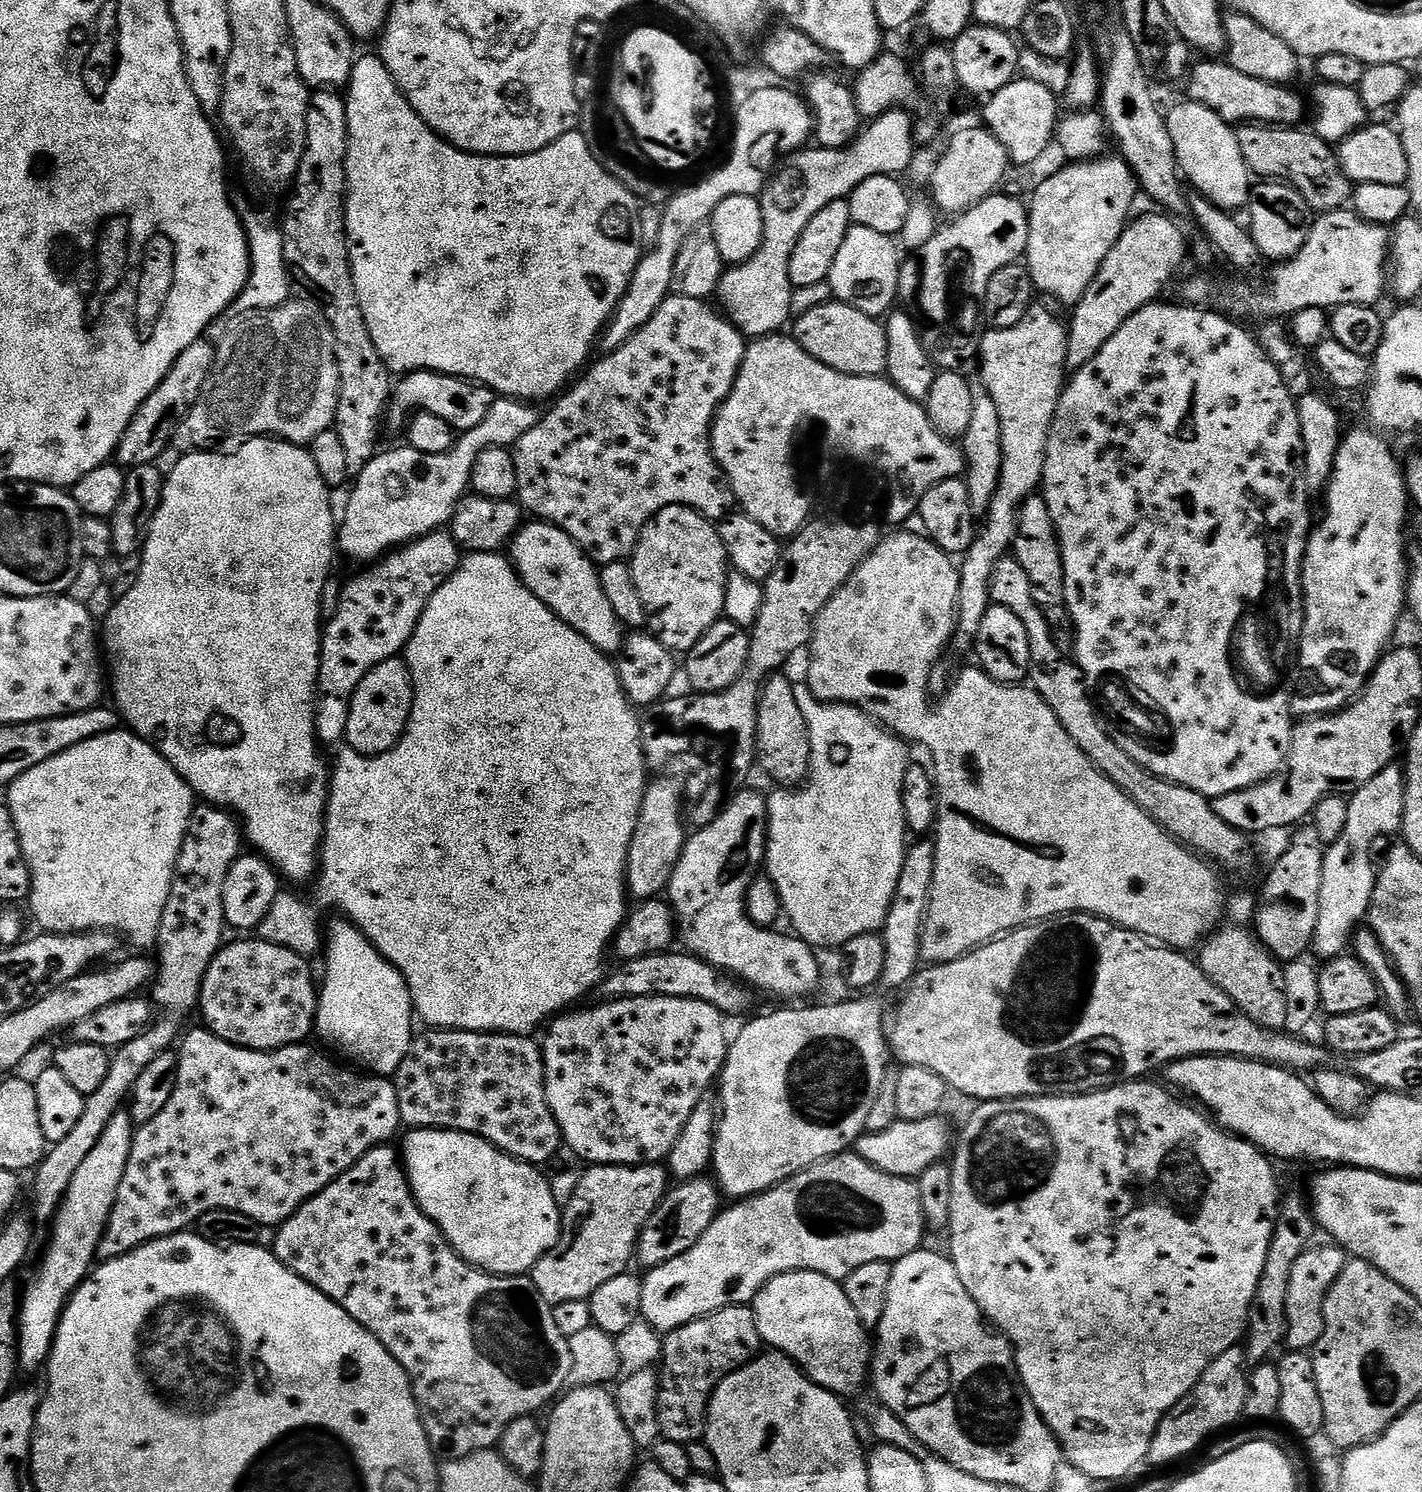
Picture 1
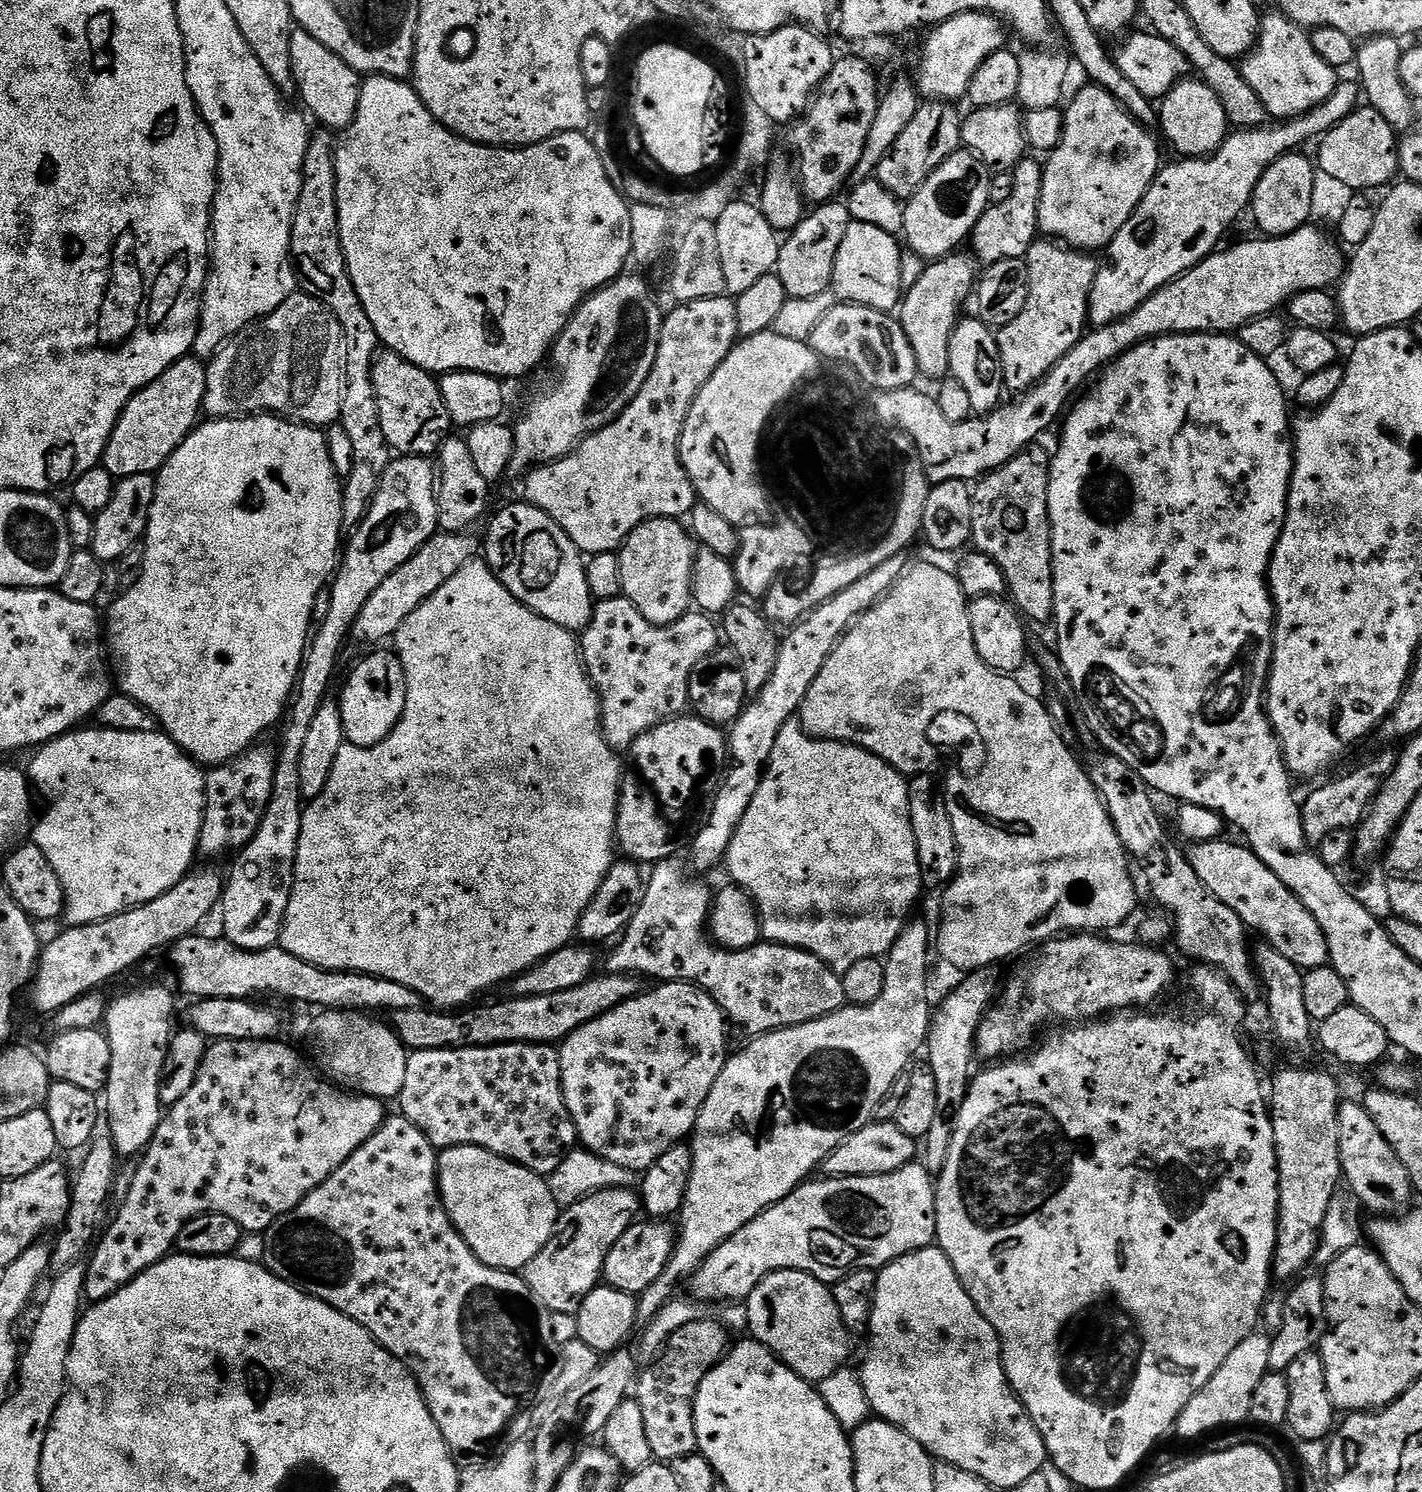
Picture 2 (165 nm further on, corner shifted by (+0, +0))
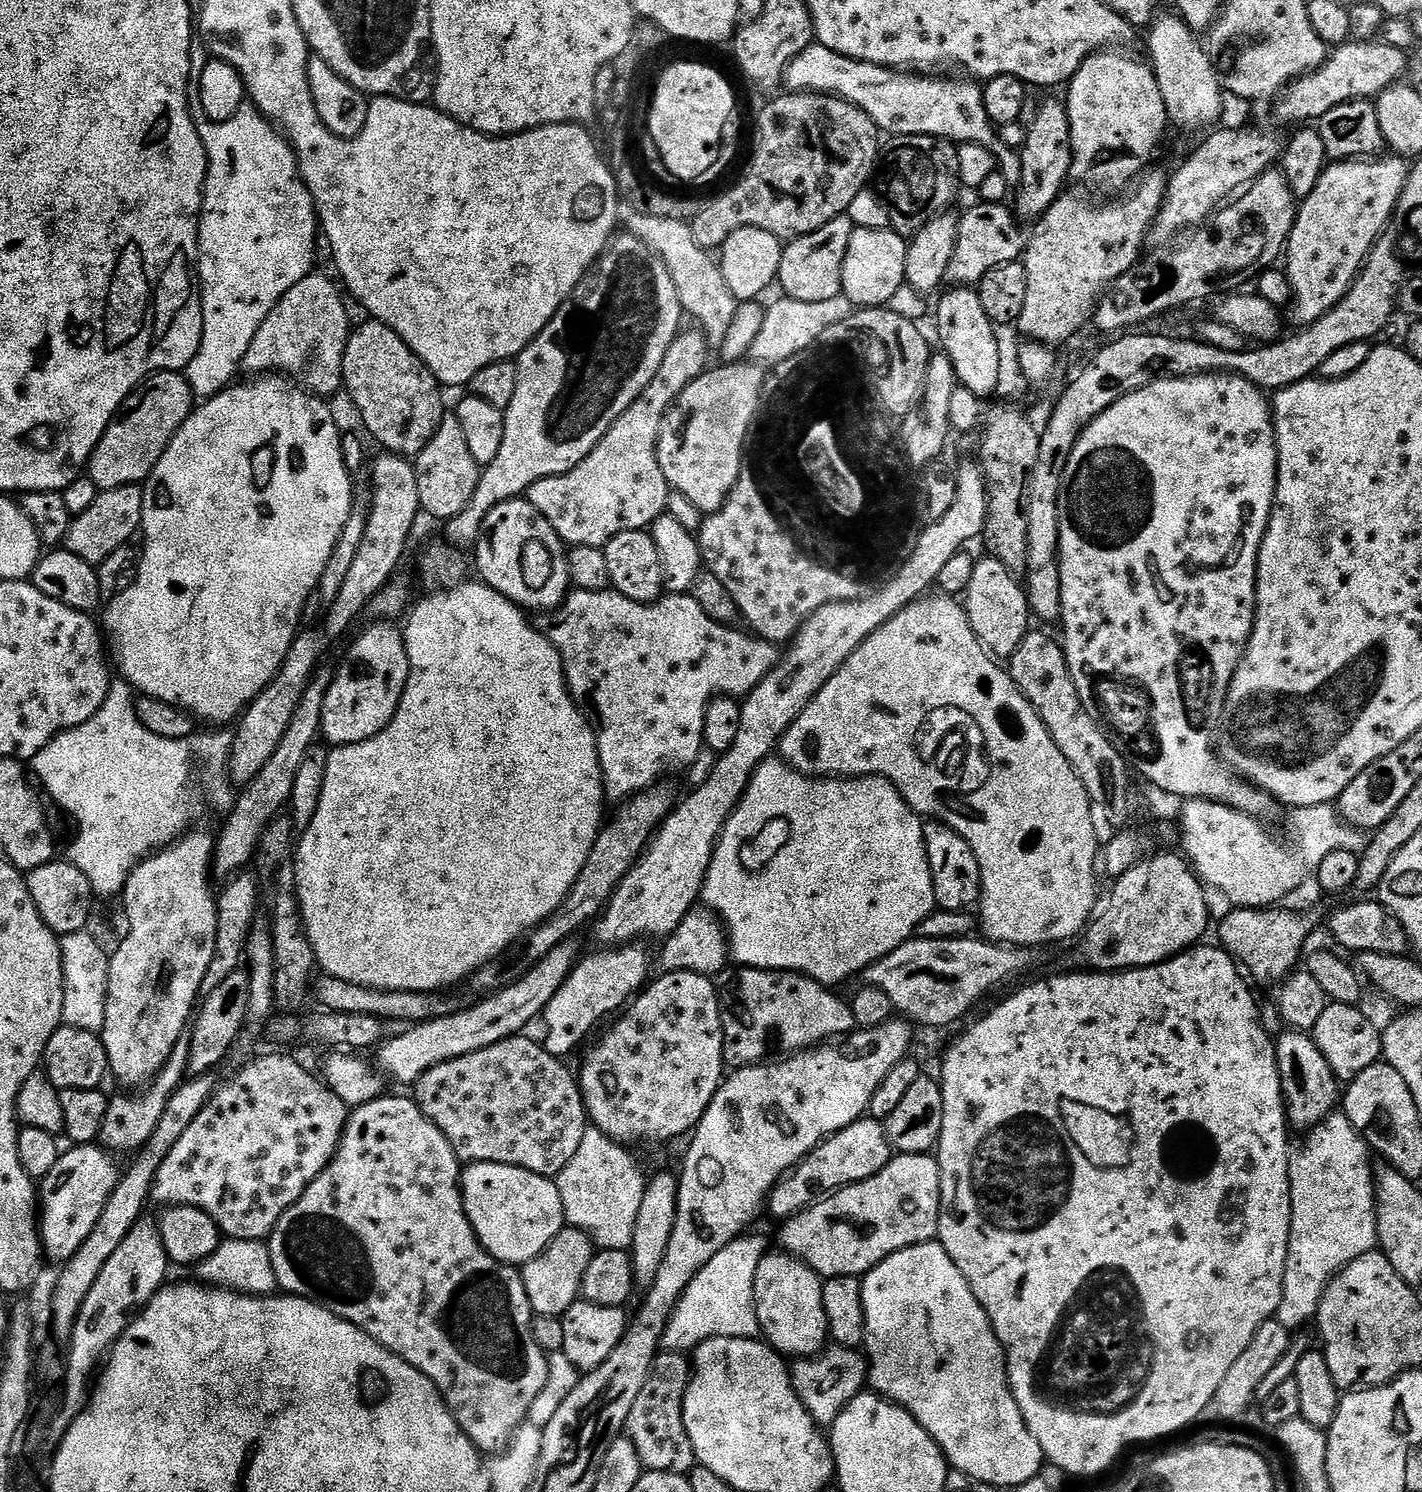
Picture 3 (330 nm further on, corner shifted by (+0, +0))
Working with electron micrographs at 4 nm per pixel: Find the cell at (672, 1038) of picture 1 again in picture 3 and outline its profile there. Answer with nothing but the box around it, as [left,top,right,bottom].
[578,972,726,1146]

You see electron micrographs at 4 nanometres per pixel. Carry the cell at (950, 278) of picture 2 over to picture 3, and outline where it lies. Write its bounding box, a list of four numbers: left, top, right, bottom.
[947,204,1026,286]

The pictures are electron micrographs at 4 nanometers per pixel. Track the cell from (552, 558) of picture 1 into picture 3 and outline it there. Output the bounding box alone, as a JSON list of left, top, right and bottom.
[474,499,572,610]

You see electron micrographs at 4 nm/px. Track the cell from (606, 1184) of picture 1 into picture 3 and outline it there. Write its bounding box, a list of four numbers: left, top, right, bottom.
[522,1226,594,1317]

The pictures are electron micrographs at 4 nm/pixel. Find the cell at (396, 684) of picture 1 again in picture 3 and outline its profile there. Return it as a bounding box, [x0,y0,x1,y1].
[321,622,410,745]

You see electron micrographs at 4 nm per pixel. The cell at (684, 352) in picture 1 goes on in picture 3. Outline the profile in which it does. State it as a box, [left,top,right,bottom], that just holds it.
[526,331,710,548]

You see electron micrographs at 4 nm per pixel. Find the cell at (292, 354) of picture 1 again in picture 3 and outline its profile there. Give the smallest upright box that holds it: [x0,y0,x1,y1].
[243,274,350,398]

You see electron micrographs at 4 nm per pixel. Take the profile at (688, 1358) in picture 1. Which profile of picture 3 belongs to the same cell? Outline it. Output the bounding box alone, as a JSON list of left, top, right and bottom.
[626,1351,697,1474]

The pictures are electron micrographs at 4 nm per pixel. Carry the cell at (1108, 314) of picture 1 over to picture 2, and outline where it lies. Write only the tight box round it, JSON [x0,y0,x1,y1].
[1088,79,1362,328]

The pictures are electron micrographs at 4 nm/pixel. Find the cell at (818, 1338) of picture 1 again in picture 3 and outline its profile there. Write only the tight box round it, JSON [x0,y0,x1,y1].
[754,1250,830,1358]

